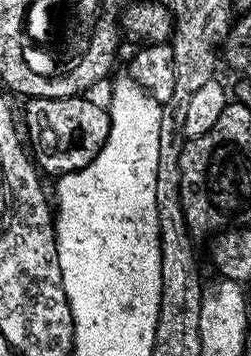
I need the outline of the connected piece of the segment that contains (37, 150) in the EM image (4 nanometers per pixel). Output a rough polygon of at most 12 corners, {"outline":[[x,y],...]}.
{"outline":[[76,97],[25,102],[28,142],[43,174],[88,167],[110,114]]}

